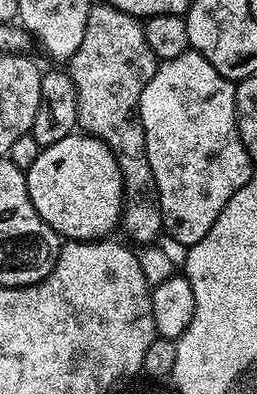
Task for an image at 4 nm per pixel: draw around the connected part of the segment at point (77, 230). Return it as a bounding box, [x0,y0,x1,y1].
[26,134,124,241]

